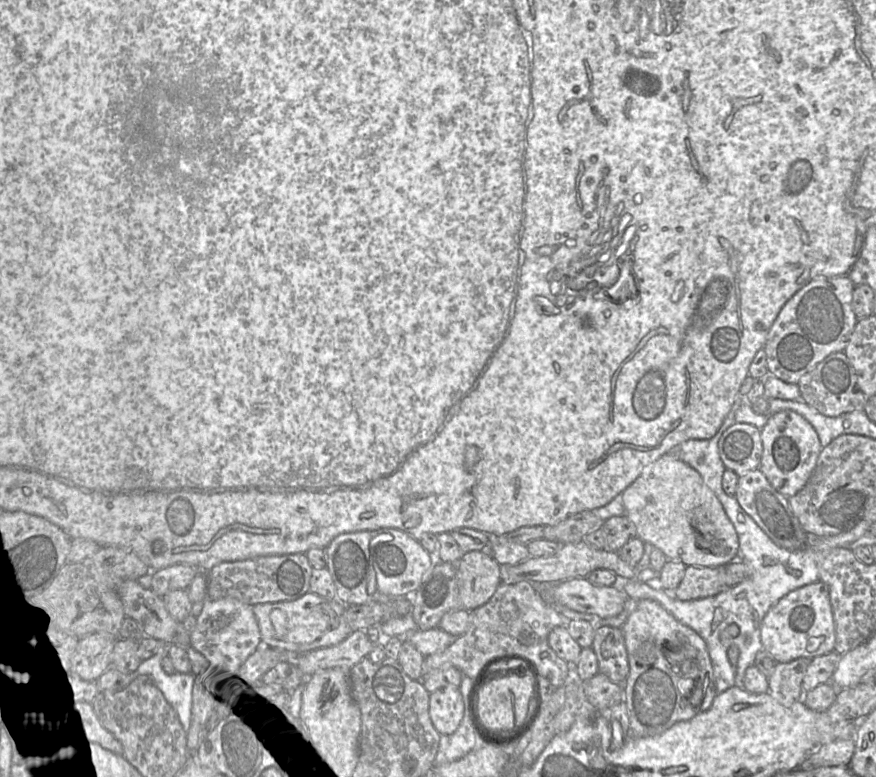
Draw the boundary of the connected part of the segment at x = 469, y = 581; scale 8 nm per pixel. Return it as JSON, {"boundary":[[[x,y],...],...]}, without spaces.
{"boundary":[[[471,551],[457,562],[461,607],[473,611],[484,605],[501,583],[502,566],[489,552]]]}

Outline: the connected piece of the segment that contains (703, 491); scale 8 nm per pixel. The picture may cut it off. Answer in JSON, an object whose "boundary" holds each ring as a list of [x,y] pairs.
{"boundary":[[[667,453],[650,465],[646,466],[636,480],[622,492],[619,499],[624,506],[624,515],[626,515],[626,517],[635,525],[636,537],[661,549],[668,560],[680,561],[686,566],[725,567],[737,559],[737,554],[739,551],[739,539],[735,527],[727,516],[721,502],[704,482],[699,472],[672,454],[673,453]]]}

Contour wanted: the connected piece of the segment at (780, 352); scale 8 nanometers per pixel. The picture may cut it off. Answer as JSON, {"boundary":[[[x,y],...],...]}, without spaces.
{"boundary":[[[848,275],[817,278],[799,289],[784,304],[769,329],[763,347],[768,376],[798,384],[803,375],[827,356],[844,351],[858,321],[852,309],[854,288],[855,284]]]}

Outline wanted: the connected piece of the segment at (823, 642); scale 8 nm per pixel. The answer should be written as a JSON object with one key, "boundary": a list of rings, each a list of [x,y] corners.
{"boundary":[[[819,580],[788,593],[765,615],[760,635],[763,650],[768,652],[777,663],[788,663],[798,658],[813,659],[834,651],[836,632],[829,587]]]}

